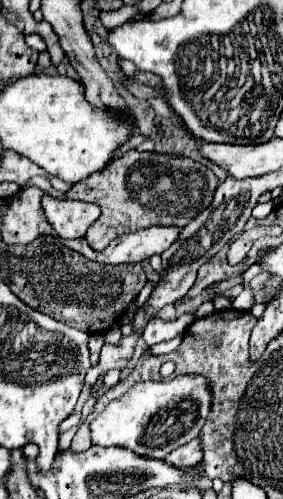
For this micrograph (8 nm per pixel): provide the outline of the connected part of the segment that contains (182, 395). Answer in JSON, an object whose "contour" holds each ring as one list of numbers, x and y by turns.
{"contour":[[177,376,163,382,141,382,129,388,121,398,111,400,91,422,91,442,97,446,123,446,145,458,163,458,181,444,197,438,211,408,211,390,203,376]]}

